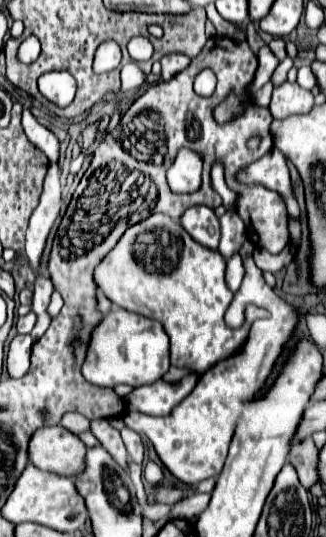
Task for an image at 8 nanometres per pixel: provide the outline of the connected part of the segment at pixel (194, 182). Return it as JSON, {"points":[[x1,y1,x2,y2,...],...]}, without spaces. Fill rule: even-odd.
{"points":[[181,149,175,163,167,171,169,187,175,193,193,193,201,187,201,155,189,149]]}

